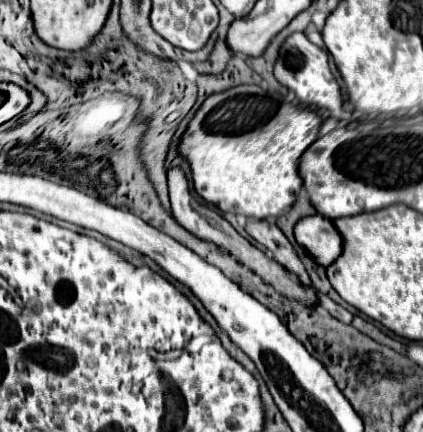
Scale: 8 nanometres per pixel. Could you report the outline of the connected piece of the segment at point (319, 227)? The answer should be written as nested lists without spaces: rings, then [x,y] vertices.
[[[315,214],[295,224],[295,240],[303,246],[319,266],[329,266],[341,254],[341,236],[331,220]]]

